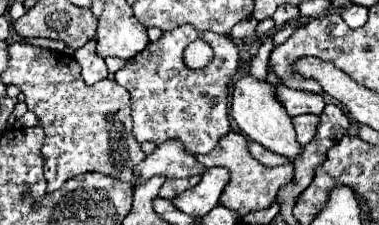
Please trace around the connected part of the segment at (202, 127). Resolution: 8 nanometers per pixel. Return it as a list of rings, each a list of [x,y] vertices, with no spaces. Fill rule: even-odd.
[[[190,24],[178,26],[170,32],[164,32],[158,42],[150,42],[140,54],[130,58],[122,70],[116,72],[116,82],[124,86],[132,96],[132,132],[134,138],[142,142],[154,142],[156,146],[166,140],[180,140],[184,144],[184,150],[188,154],[208,154],[218,140],[230,130],[230,118],[228,118],[228,86],[232,82],[232,76],[236,74],[240,66],[240,54],[236,44],[230,36],[220,36],[214,32],[198,32]],[[196,38],[206,40],[214,50],[214,60],[202,68],[202,70],[190,70],[184,66],[182,52],[184,48],[194,42]]]

